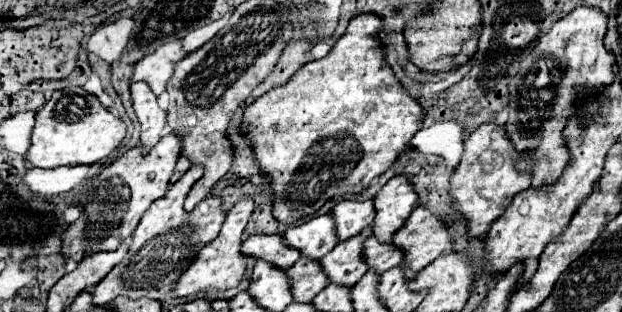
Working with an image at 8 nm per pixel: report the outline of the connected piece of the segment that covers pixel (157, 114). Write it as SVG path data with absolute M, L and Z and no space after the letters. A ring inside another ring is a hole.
M145 82L131 84L133 110L141 122L143 154L167 132L167 112L157 104L157 96Z

